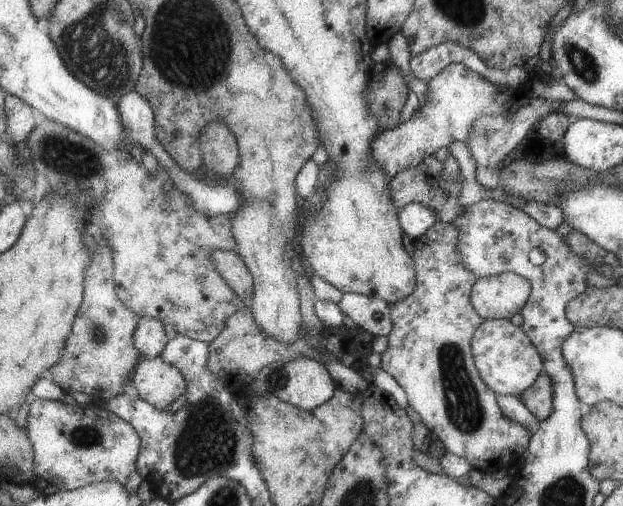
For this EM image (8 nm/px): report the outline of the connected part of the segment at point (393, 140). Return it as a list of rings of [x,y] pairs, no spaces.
[[[460,64],[445,65],[426,82],[426,102],[405,122],[388,130],[381,130],[373,142],[370,152],[374,163],[392,177],[403,169],[414,167],[423,158],[449,142],[465,142],[470,134],[470,126],[481,115],[512,116],[523,105],[531,102],[529,94],[521,94],[516,88],[492,85],[487,79],[471,72]]]

